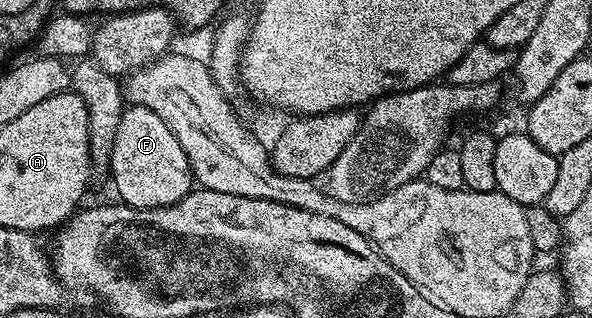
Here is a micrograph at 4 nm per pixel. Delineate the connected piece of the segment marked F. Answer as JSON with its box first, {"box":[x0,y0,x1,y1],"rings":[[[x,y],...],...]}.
{"box":[109,104,192,209],"rings":[[[131,104],[123,108],[120,127],[116,127],[116,143],[112,143],[109,176],[114,177],[117,200],[133,209],[168,207],[192,192],[188,155],[184,155],[180,139],[168,131],[168,123],[147,105]]]}

